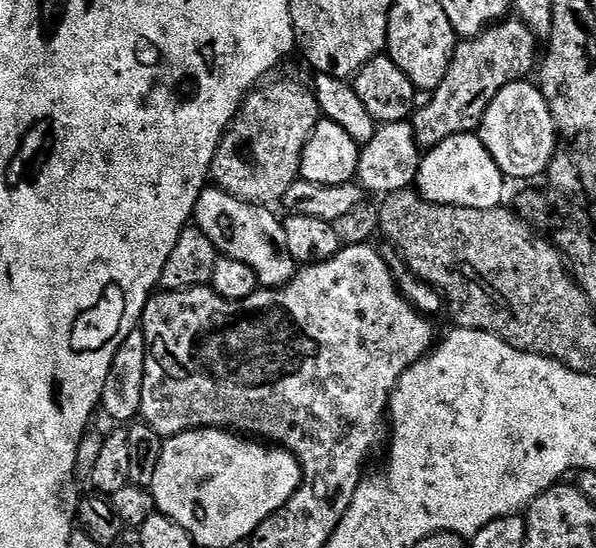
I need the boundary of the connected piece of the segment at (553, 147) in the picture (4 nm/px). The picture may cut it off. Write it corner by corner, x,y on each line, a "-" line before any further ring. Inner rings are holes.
521,80
511,82
509,86
502,88
502,92
498,92
498,96
494,96
490,108
486,108
478,131
478,136
484,141
484,147
494,156
498,168
509,179
532,178
535,174
543,175
558,151
558,145
556,145
558,129
556,121
552,117
552,110
539,85
532,83
531,86
530,83
531,81

